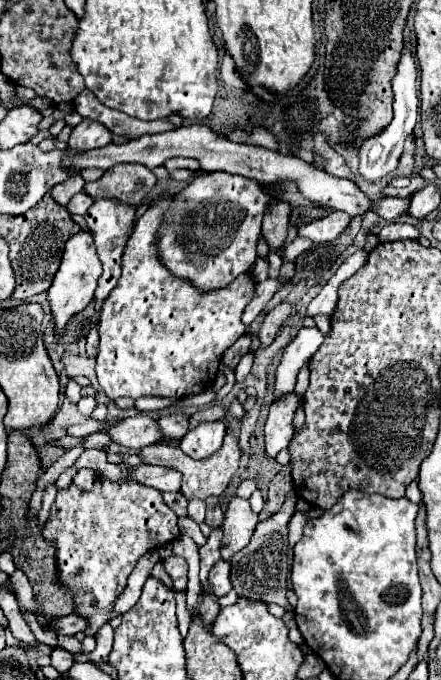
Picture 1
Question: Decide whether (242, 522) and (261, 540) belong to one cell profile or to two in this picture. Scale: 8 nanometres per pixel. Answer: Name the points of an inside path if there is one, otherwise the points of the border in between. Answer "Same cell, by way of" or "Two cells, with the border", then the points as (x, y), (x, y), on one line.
Two cells, with the border (229, 562), (234, 554), (248, 546), (254, 533), (254, 528), (259, 523)

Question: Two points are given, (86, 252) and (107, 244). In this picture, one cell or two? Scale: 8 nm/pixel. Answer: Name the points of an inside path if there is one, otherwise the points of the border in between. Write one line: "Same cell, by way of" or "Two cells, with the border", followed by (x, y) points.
Two cells, with the border (90, 231), (93, 233), (100, 262), (103, 264), (103, 272), (98, 280), (94, 300)

